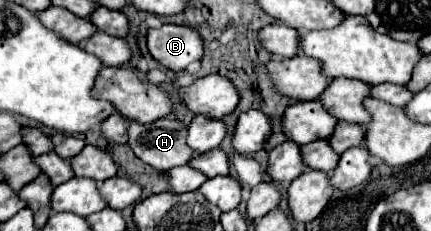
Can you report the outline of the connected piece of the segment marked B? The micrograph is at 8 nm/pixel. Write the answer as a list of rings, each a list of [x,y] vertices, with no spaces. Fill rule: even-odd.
[[[163,24],[161,28],[149,28],[147,48],[157,62],[161,62],[165,68],[175,70],[175,72],[185,70],[191,62],[197,62],[203,56],[203,40],[197,36],[197,32],[187,26],[175,26],[175,24]]]

